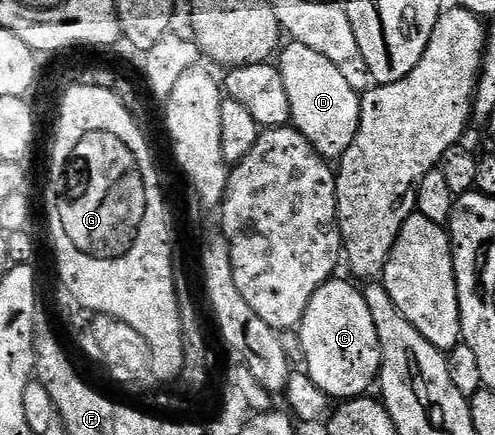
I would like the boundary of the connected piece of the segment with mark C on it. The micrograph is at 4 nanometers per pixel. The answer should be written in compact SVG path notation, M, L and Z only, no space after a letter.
M328 279L303 313L301 326L301 351L305 354L304 370L315 381L323 394L333 401L344 401L364 396L369 386L378 382L381 373L381 351L375 321L364 299L360 286L352 287L345 279Z

